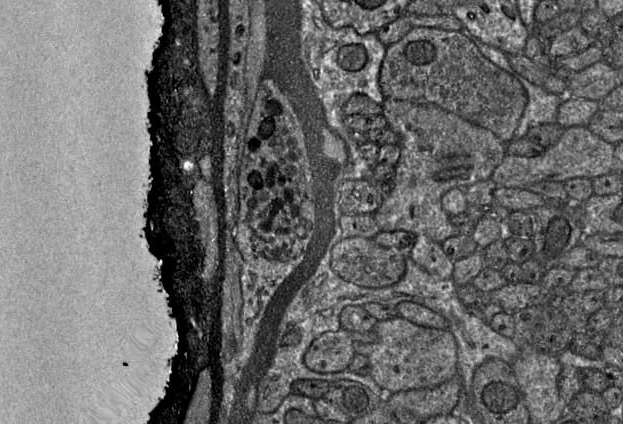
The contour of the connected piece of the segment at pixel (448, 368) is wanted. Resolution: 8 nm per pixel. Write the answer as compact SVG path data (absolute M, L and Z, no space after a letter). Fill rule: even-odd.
M398 315L378 321L373 330L377 340L368 356L370 375L385 394L434 388L458 375L457 341L449 329L419 326Z

